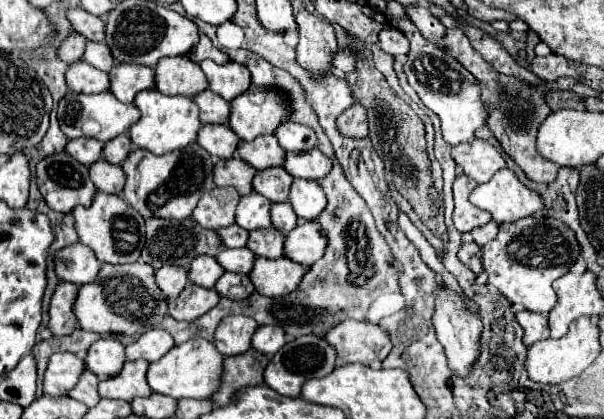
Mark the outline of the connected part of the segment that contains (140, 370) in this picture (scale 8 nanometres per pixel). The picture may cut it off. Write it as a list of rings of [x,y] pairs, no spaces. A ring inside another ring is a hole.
[[[144,360],[126,362],[118,376],[112,376],[98,384],[98,392],[110,392],[110,394],[100,394],[100,396],[102,398],[120,398],[120,400],[130,402],[136,396],[152,394],[150,386],[146,382],[146,370],[148,370],[148,362],[144,362]]]

